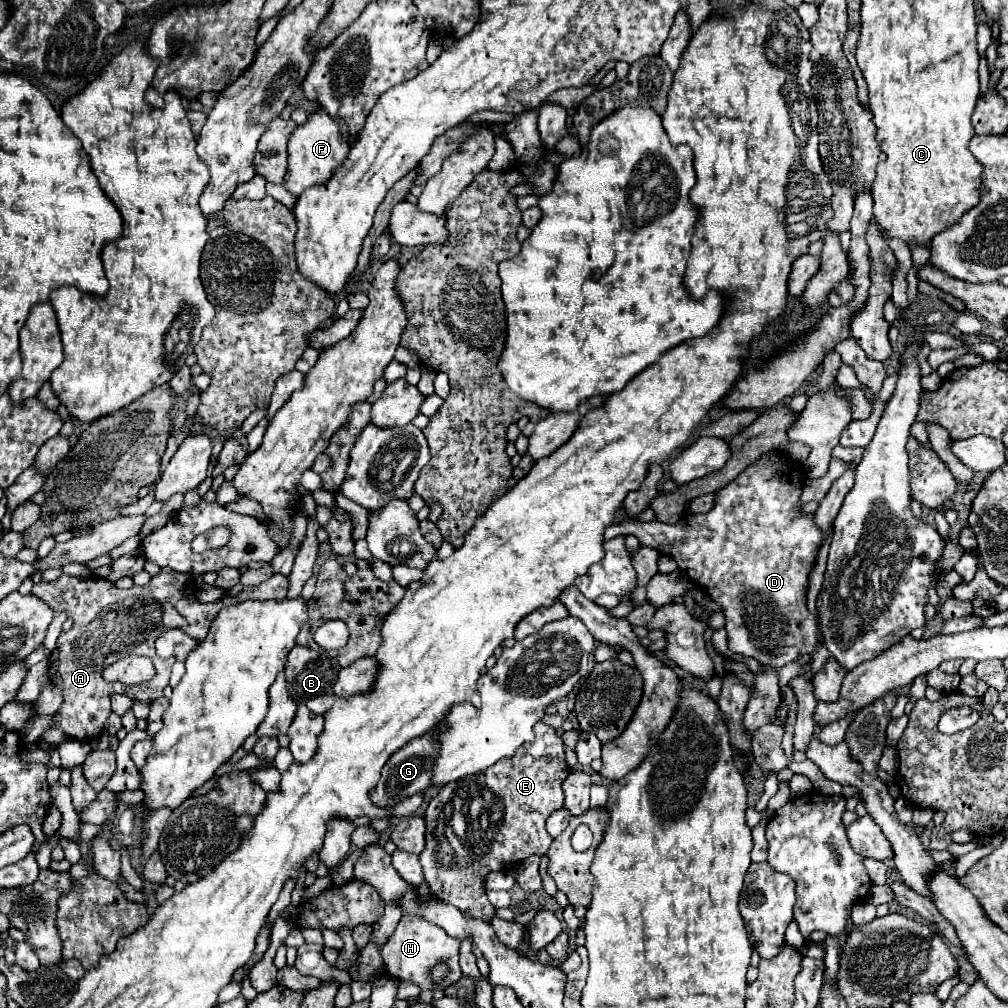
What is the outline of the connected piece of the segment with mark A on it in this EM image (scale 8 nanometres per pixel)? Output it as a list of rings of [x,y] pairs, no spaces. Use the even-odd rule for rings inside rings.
[[[162,568],[156,576],[152,576],[150,584],[134,586],[130,590],[118,590],[114,584],[108,584],[102,578],[78,580],[76,576],[62,574],[54,582],[34,584],[32,594],[42,598],[52,610],[68,612],[74,620],[70,632],[60,634],[54,652],[50,654],[50,680],[64,694],[64,704],[56,712],[56,722],[52,728],[58,728],[80,742],[92,742],[102,734],[104,724],[110,716],[110,694],[120,692],[128,694],[132,700],[154,702],[162,696],[162,690],[168,686],[170,668],[174,660],[162,660],[156,656],[154,642],[156,638],[172,628],[182,628],[194,640],[204,640],[208,628],[220,608],[240,604],[240,600],[284,600],[288,592],[288,578],[282,574],[274,574],[270,580],[260,586],[246,586],[240,594],[222,598],[214,604],[202,604],[196,598],[196,586],[192,576],[184,576],[180,572],[172,572],[170,568]],[[124,656],[154,656],[156,676],[144,684],[120,684],[106,682],[102,678],[102,670]]]

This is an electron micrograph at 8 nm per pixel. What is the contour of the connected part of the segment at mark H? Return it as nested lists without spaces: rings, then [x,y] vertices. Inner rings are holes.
[[[404,914],[398,928],[390,936],[390,940],[380,946],[380,954],[384,958],[384,972],[388,976],[394,976],[398,980],[416,982],[422,990],[426,990],[426,988],[444,990],[446,986],[450,986],[452,982],[462,978],[462,972],[460,972],[460,966],[458,966],[460,940],[450,938],[442,928],[438,928],[436,924],[430,924],[430,922],[426,922],[426,920],[418,918],[418,916]],[[440,962],[448,964],[448,974],[446,974],[446,978],[442,982],[434,982],[430,972]]]

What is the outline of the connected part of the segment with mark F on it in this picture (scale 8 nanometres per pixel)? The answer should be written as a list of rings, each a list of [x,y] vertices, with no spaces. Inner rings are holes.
[[[318,108],[308,116],[304,124],[300,124],[290,140],[288,140],[288,172],[284,180],[284,188],[294,196],[300,196],[306,188],[314,186],[316,182],[326,182],[334,174],[336,168],[346,160],[350,152],[348,144],[348,128],[340,124],[340,120],[332,120],[324,108]]]

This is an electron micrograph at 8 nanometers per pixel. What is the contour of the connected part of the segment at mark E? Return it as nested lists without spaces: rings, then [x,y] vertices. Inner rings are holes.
[[[546,724],[536,726],[536,738],[530,744],[524,744],[512,758],[500,760],[496,766],[490,766],[482,774],[472,774],[450,782],[440,788],[426,808],[426,848],[420,854],[420,864],[430,886],[430,892],[444,900],[446,904],[456,906],[466,916],[480,918],[490,922],[494,906],[488,902],[484,880],[490,872],[502,872],[506,866],[526,860],[528,856],[544,856],[552,844],[544,824],[546,818],[560,810],[564,804],[562,782],[568,776],[568,764],[564,758],[564,742],[554,728]],[[444,828],[452,828],[456,838],[444,836]]]

